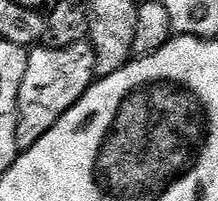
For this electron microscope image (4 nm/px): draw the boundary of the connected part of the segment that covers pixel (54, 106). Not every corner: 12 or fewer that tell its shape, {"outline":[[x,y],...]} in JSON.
{"outline":[[91,43],[36,46],[16,147],[42,138],[94,83]]}

